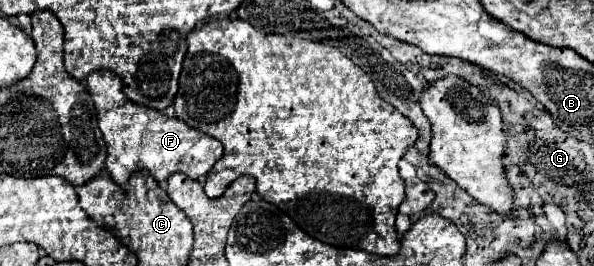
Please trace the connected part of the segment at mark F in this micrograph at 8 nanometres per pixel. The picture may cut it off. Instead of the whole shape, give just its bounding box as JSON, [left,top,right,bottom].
[86,69,222,191]

